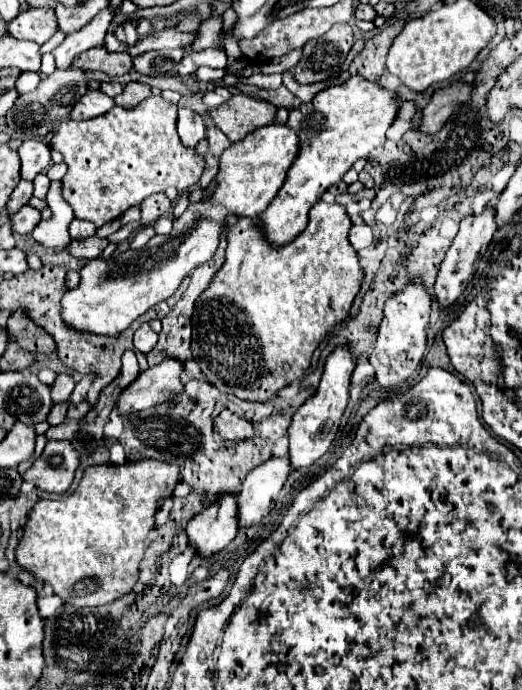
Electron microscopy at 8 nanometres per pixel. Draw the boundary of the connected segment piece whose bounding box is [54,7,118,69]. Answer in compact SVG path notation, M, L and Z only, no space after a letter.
M108 7L108 9L100 11L88 25L84 25L82 29L70 33L64 39L64 43L60 47L56 47L56 51L54 51L56 67L66 69L66 67L70 67L70 61L76 55L80 55L80 53L84 53L84 51L88 51L92 47L104 45L104 35L106 35L112 19L116 17L116 13L118 13L118 9Z

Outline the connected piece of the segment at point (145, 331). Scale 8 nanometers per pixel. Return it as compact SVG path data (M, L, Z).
M148 323L140 325L140 329L134 333L134 347L142 353L150 353L156 343L158 343L158 335L150 329Z

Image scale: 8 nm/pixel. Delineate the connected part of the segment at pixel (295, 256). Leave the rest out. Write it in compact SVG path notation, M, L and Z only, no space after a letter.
M318 201L314 209L310 209L310 223L304 233L282 249L272 249L266 243L258 231L258 219L242 219L228 229L226 265L210 289L202 293L202 299L198 299L192 317L192 355L212 385L244 401L268 403L280 389L310 369L312 353L324 337L348 317L352 301L364 281L358 253L348 241L350 229L352 221L346 209L338 203L330 205L324 201Z

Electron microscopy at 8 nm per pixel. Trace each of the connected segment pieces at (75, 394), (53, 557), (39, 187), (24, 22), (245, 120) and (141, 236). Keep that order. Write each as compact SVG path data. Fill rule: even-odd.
M82 377L82 381L76 385L76 389L72 391L72 397L68 401L68 405L78 405L84 397L86 397L86 391L90 387L90 377Z
M142 459L142 461L126 461L122 465L96 465L96 467L88 467L84 471L84 479L80 481L78 489L72 493L72 495L64 495L60 499L40 499L34 509L30 511L30 519L28 523L24 525L24 535L20 539L20 545L16 549L16 561L20 563L20 567L28 573L32 573L34 577L42 579L44 583L48 583L56 595L60 595L68 605L74 605L74 607L100 607L100 605L106 605L106 603L112 603L116 601L118 597L124 597L128 595L136 581L138 581L138 575L140 575L140 563L144 559L144 553L146 553L146 543L148 543L148 535L150 531L156 527L154 523L154 515L156 511L162 507L164 499L166 497L172 497L172 491L174 487L178 485L180 481L180 467L178 465L170 465L170 463L162 463L162 461L154 461L154 459Z
M40 173L36 179L34 179L34 197L38 199L46 199L46 193L48 193L48 187L50 187L50 179L46 177L46 173Z
M30 7L22 11L10 25L8 33L16 39L30 39L38 41L40 45L46 43L58 31L58 19L54 9L36 9Z
M236 93L230 101L226 101L226 105L212 109L210 119L228 135L232 143L236 143L246 133L264 125L272 125L276 121L276 111L276 105L266 99Z
M148 225L148 227L144 227L144 229L140 229L132 239L130 239L130 247L132 249L142 249L152 237L154 237L156 233L154 233L154 229Z

